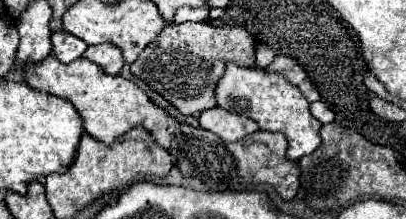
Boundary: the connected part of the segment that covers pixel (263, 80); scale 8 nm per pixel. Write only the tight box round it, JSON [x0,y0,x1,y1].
[215,63,321,161]

